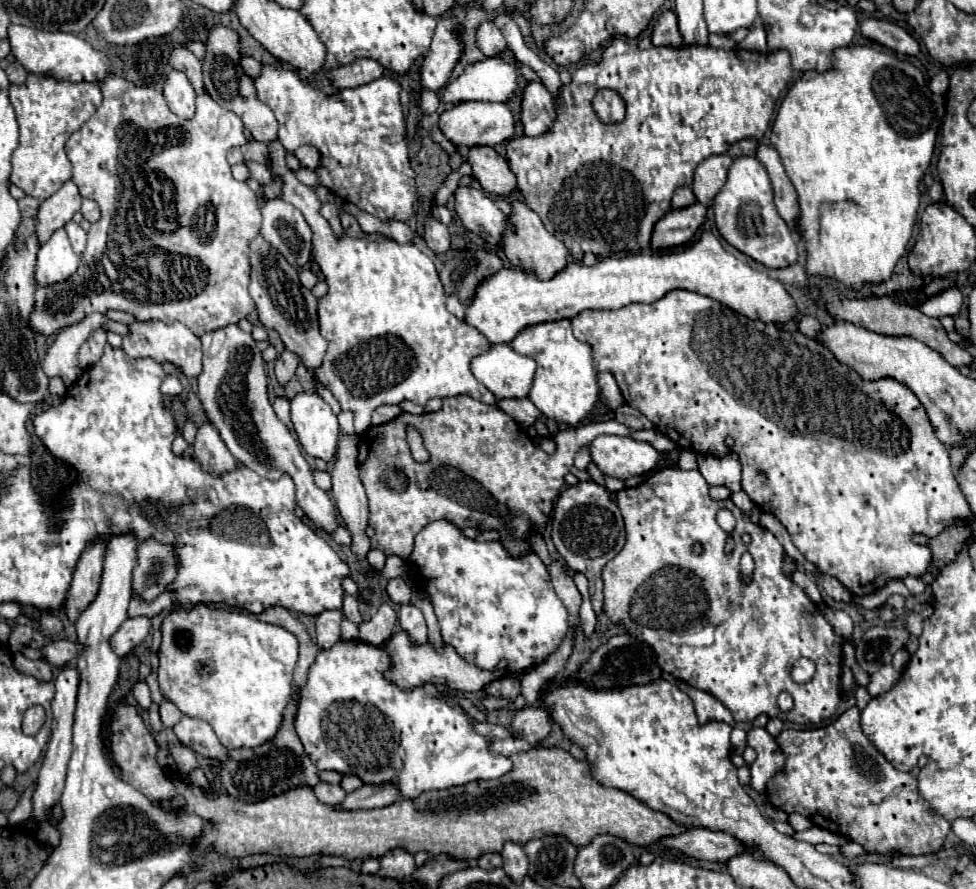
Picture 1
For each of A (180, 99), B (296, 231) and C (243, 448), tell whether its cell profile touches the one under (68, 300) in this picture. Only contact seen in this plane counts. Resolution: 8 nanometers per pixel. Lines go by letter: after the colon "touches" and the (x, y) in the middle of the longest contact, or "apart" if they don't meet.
A: touches (175, 113)
B: touches (261, 216)
C: touches (218, 328)

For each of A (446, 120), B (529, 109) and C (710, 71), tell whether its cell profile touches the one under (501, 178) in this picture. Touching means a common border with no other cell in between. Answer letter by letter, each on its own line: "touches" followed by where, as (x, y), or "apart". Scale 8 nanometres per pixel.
A: touches (479, 145)
B: apart
C: touches (511, 171)

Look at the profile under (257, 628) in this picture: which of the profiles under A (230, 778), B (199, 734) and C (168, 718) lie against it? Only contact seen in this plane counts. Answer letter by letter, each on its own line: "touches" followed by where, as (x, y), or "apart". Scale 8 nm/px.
A: touches (275, 735)
B: touches (210, 727)
C: touches (174, 704)

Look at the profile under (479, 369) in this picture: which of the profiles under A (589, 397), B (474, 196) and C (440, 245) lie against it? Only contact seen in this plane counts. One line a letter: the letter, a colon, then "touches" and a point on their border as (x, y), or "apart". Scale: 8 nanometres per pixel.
A: touches (532, 359)
B: apart
C: apart

